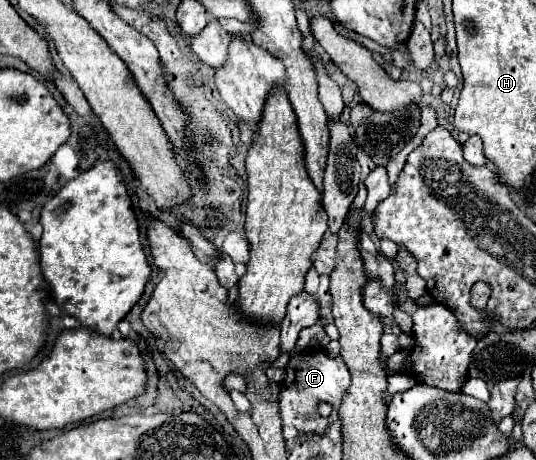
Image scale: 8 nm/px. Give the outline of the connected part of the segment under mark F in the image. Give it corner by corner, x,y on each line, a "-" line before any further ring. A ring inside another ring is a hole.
314,352
314,354
298,354
294,356
286,366
286,378
282,382
280,390
280,416
286,426
294,426
298,432
308,434
324,434
324,430
338,420
338,408
344,390
350,384
350,372
344,362
332,360
326,356
326,352
-
330,402
332,414
328,418
322,418
318,414
318,404

